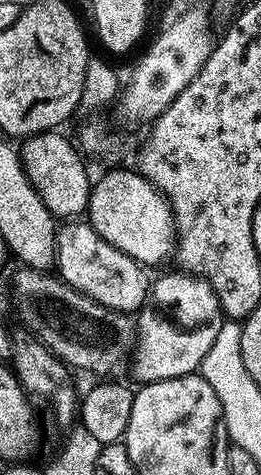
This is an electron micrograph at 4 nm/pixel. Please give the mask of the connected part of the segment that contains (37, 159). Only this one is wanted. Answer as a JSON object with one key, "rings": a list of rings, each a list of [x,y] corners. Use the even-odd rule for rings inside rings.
{"rings":[[[58,132],[33,134],[25,139],[20,146],[20,161],[22,171],[26,174],[26,181],[33,186],[40,199],[46,206],[46,211],[55,219],[66,218],[78,210],[78,205],[83,205],[87,197],[92,178],[86,175],[86,170],[76,158],[70,142],[61,138]]]}

